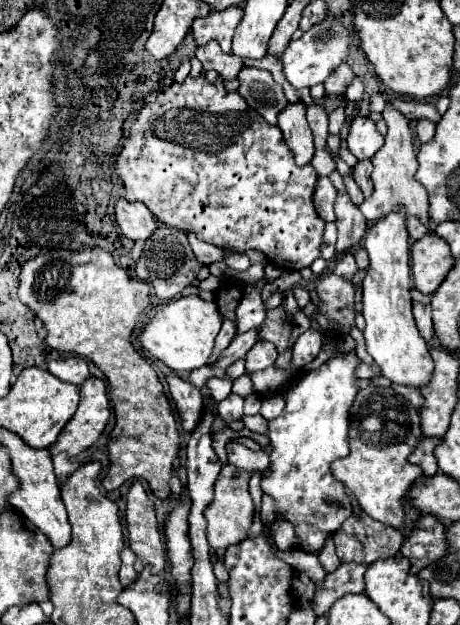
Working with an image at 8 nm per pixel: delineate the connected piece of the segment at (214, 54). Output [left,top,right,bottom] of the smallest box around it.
[196,41,244,81]

